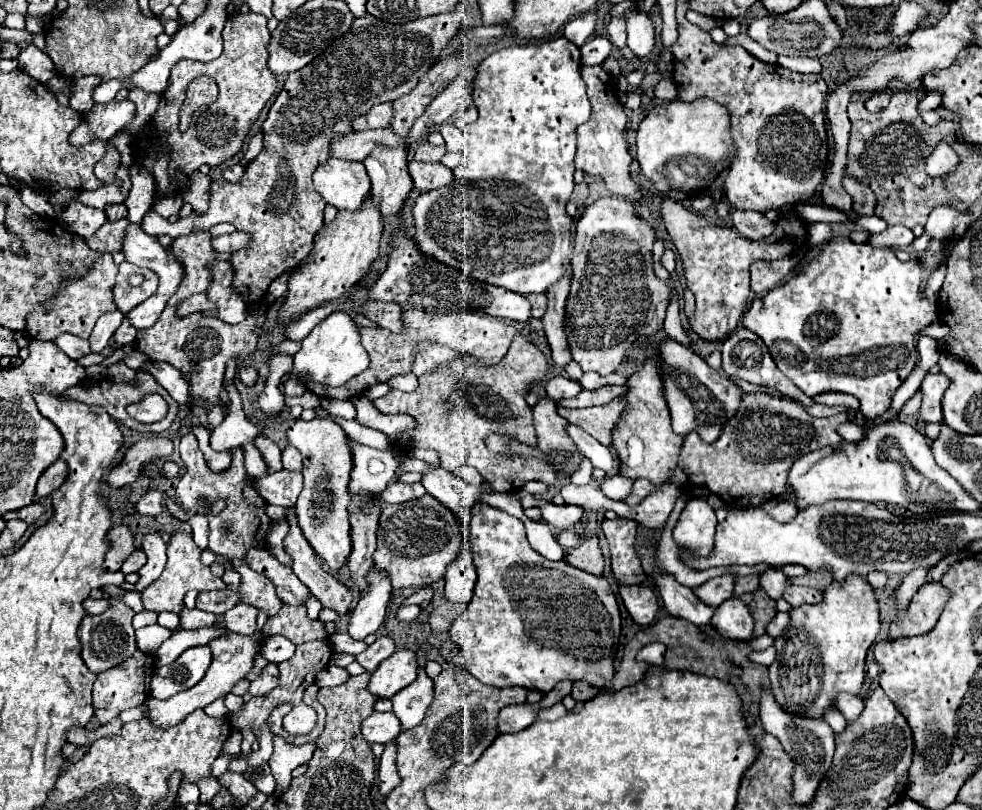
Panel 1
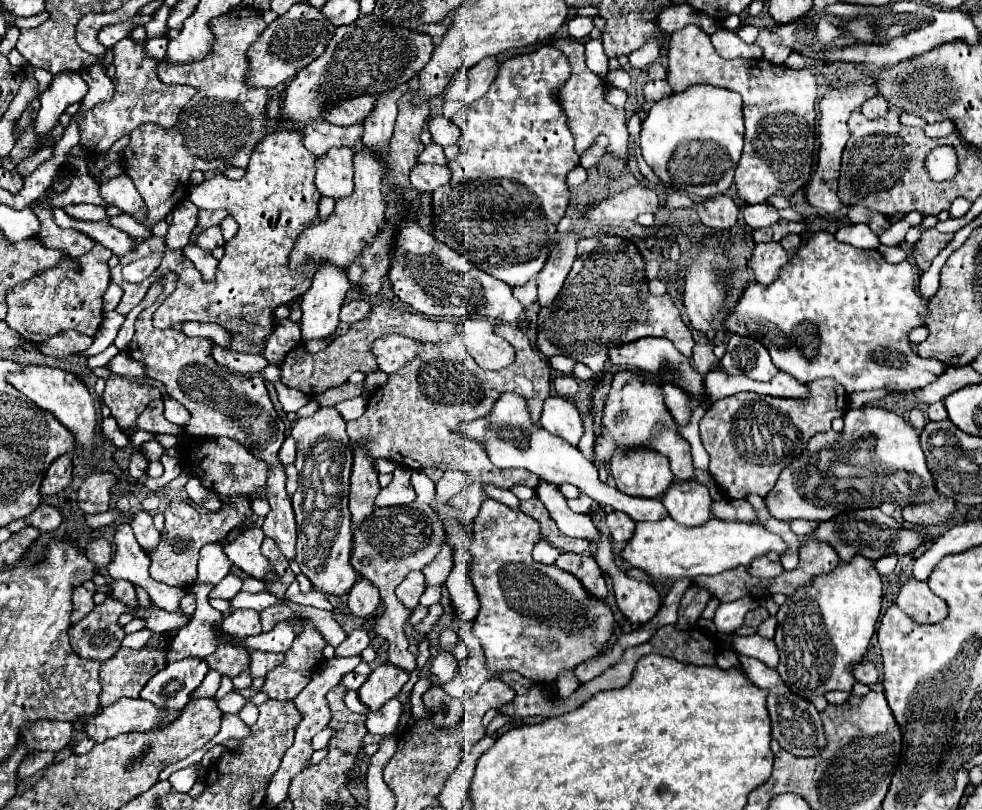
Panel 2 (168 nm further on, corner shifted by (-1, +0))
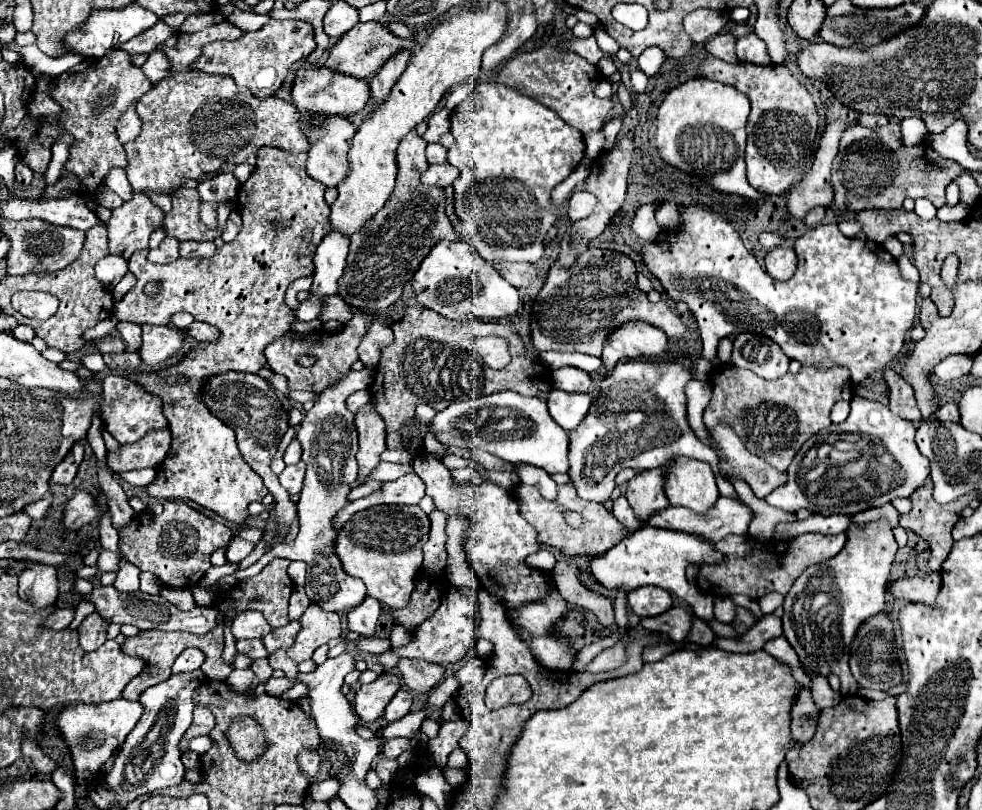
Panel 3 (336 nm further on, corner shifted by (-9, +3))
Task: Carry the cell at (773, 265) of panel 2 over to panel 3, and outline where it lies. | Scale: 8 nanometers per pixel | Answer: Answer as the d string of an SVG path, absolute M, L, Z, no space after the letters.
M775 247L765 255L767 273L777 281L787 281L797 269L797 255L791 247Z

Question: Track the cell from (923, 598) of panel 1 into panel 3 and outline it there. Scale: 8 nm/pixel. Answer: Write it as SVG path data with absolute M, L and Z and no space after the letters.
M933 573L933 577L909 577L909 579L897 579L887 585L891 595L895 599L907 599L911 603L935 603L935 595L939 593L941 577L939 573Z

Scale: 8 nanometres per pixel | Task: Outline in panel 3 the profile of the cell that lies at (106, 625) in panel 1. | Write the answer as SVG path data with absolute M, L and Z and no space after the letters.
M97 613L87 615L77 629L79 631L79 643L81 643L83 651L95 651L97 647L101 647L107 641L105 629L107 629L107 623L103 623Z

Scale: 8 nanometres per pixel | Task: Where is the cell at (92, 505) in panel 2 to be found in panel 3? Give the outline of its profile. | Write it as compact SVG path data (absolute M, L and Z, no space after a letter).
M77 491L73 499L65 505L65 511L61 515L61 525L65 531L79 531L89 521L97 519L101 511L95 505L95 499L87 491Z

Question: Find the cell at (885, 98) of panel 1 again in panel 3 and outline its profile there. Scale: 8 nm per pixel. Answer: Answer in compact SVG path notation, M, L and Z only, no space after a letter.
M859 115L859 123L865 127L871 127L871 129L877 129L877 127L887 125L889 119L883 115Z

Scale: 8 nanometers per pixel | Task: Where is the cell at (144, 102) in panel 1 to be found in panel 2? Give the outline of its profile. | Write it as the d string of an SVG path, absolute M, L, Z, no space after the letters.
M125 38L115 44L115 60L113 66L117 70L115 96L111 102L95 106L91 112L81 116L81 146L99 154L107 150L121 136L129 136L137 126L145 122L161 124L163 128L173 128L181 108L191 100L191 86L167 86L157 76L159 60L147 56L145 42L137 42L133 38Z

